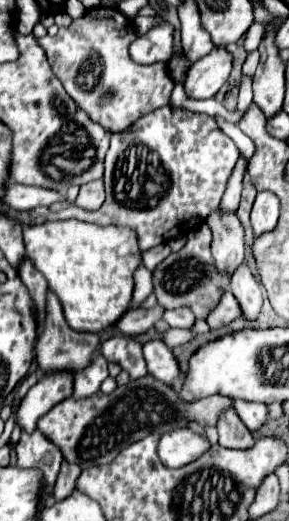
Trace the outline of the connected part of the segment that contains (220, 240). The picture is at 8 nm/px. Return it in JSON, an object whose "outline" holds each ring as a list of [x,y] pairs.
{"outline":[[[214,211],[206,221],[214,235],[212,249],[216,267],[232,277],[234,271],[244,263],[244,229],[234,213],[222,217],[220,211]]]}

